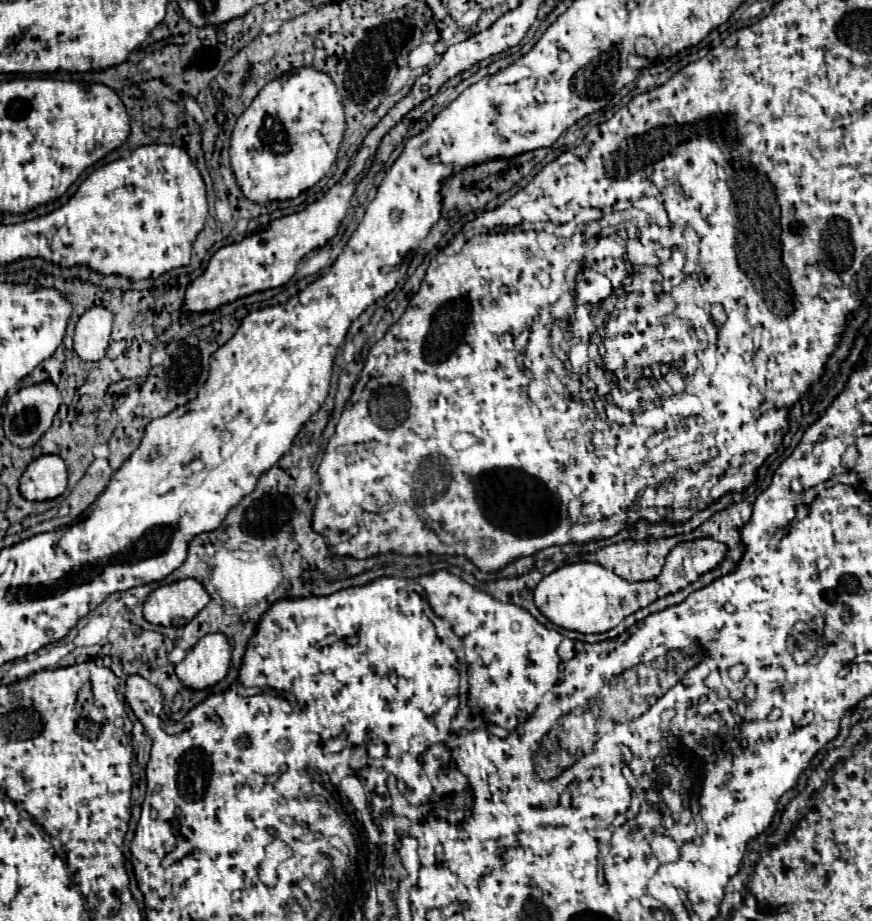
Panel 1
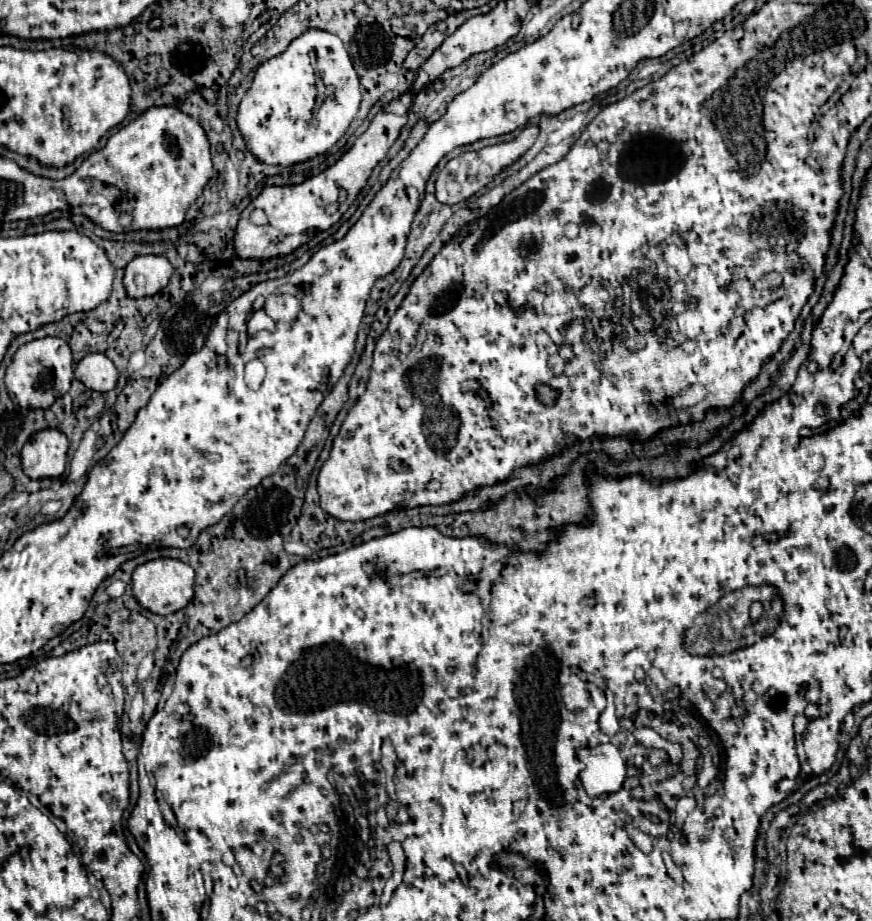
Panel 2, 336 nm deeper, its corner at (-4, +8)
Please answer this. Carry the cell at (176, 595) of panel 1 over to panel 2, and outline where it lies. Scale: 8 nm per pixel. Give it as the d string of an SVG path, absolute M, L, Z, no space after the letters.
M155 559L145 565L139 565L133 571L133 595L141 607L157 615L171 615L183 609L195 595L195 571L177 559Z

